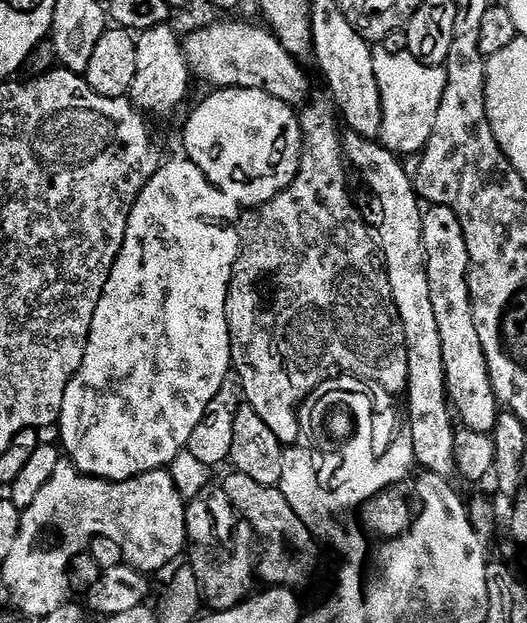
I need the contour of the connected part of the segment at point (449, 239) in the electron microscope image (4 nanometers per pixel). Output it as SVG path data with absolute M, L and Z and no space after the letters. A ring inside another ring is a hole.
M432 205L423 212L423 216L424 250L428 252L430 301L434 301L434 317L438 317L438 333L442 333L442 357L448 398L463 426L490 433L496 427L498 404L488 376L482 341L478 341L478 329L472 316L472 302L468 292L466 237L462 233L462 225L454 209Z

